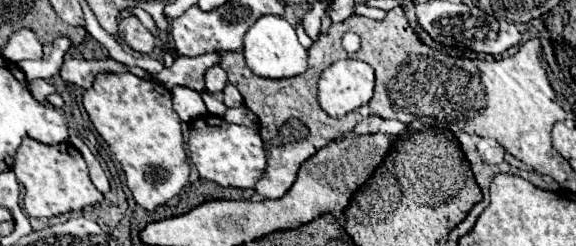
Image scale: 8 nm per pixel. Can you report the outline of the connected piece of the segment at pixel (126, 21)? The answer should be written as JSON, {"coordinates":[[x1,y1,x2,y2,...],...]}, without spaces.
{"coordinates":[[127,16,119,22,119,32,117,36,135,52,141,54,151,54,153,46,155,46,155,38,153,34,139,22,137,16]]}

